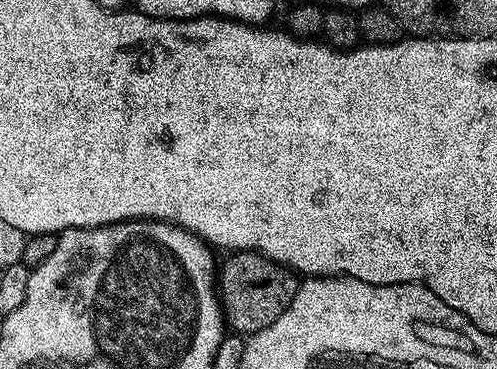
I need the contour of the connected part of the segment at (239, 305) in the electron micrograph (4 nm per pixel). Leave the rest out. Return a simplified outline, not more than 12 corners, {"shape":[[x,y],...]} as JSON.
{"shape":[[263,254],[222,259],[217,289],[228,327],[269,328],[300,279]]}

